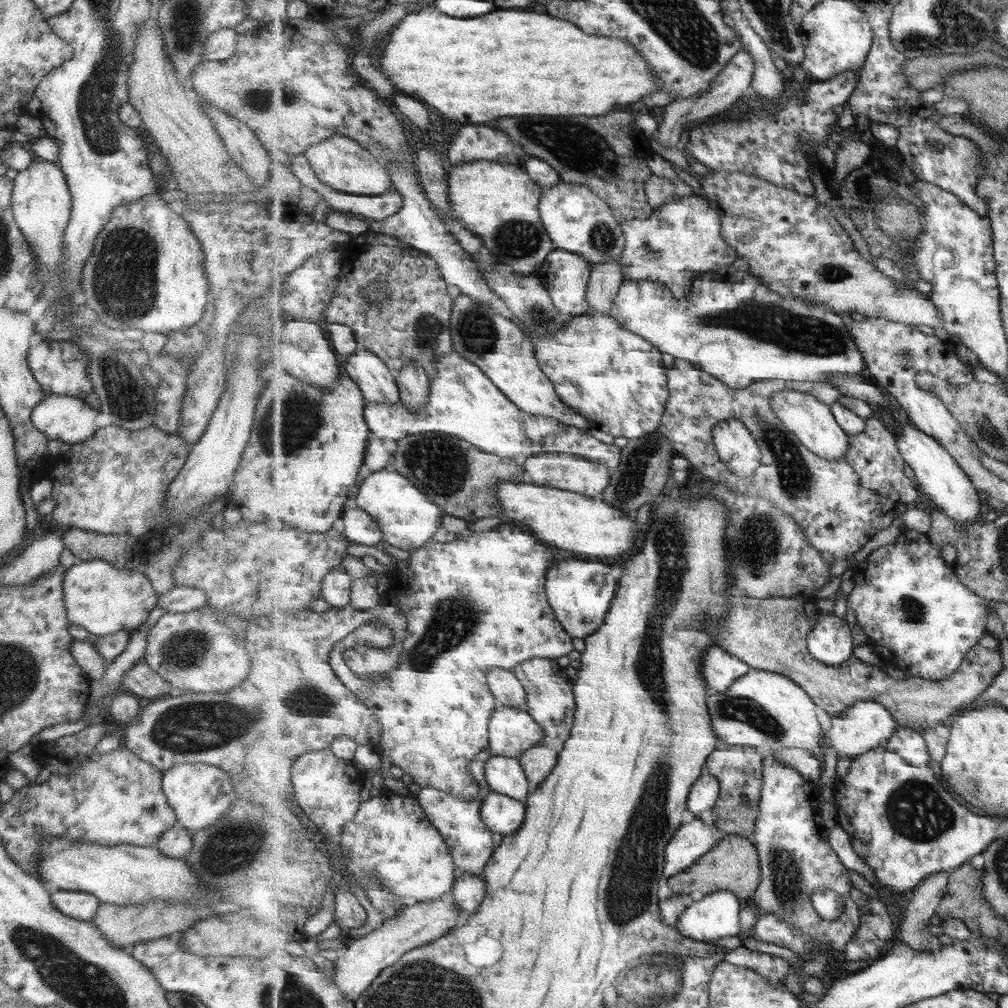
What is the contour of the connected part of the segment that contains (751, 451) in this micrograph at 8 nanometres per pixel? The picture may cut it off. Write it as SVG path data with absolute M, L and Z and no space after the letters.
M739 419L721 421L715 426L715 449L724 463L739 477L752 477L762 465L761 446L752 430Z

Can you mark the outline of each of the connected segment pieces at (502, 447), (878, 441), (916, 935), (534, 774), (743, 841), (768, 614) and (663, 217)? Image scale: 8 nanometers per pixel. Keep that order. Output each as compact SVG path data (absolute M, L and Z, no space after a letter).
M455 350L442 357L431 386L429 402L419 413L409 410L401 400L397 404L369 402L364 412L369 430L381 439L393 439L395 442L407 435L444 432L471 442L487 454L522 461L543 453L558 453L585 457L611 470L621 464L622 448L597 440L589 434L589 429L583 430L548 416L535 416L521 410L485 375L480 366Z
M871 417L866 420L863 432L851 435L849 439L849 453L845 460L860 474L861 485L876 490L877 494L897 501L901 506L918 505L921 491L915 478L905 476L905 459L899 449L896 433L891 432L881 418Z
M951 871L929 875L913 889L906 912L897 923L898 936L917 952L931 952L943 948L941 938L927 930L929 920L946 897Z
M542 740L520 758L531 788L536 789L553 772L557 766L558 754L559 752L551 750Z
M726 834L716 844L713 851L705 854L705 857L697 861L696 865L669 877L667 885L672 891L671 895L691 894L691 892L699 890L703 896L707 896L718 890L728 890L745 902L746 899L751 899L755 896L761 882L761 873L760 855L755 843L741 835Z
M733 593L730 596L730 610L722 616L719 622L706 620L704 631L714 636L716 644L740 658L743 662L757 670L769 670L783 674L793 679L809 696L823 708L831 717L839 716L842 712L852 708L859 701L873 701L881 703L899 722L901 727L913 728L922 733L924 728L934 728L938 724L948 726L954 716L967 710L971 702L977 702L979 696L993 684L996 676L1004 669L1004 660L999 648L984 648L975 645L965 657L960 669L952 677L943 680L929 680L921 677L908 677L905 680L893 678L885 672L883 667L872 665L859 660L854 655L841 666L829 666L817 660L808 651L808 633L816 628L820 611L813 598L805 597L771 597L753 598L743 594Z
M702 195L671 199L654 209L647 220L629 220L622 223L627 245L619 259L627 279L662 282L675 298L687 298L694 280L704 272L731 267L737 260L737 251L727 244L721 234L719 213L711 208Z

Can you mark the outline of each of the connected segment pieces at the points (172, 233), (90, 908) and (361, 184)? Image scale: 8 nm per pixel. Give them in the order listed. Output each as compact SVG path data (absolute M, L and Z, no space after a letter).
M156 190L151 194L146 194L141 198L137 198L131 204L122 204L113 209L110 214L109 222L103 225L101 234L98 234L94 240L91 256L84 262L80 274L80 289L83 298L85 298L84 306L95 312L95 319L101 325L109 329L139 329L143 333L157 333L161 335L169 335L169 333L179 332L179 330L187 329L193 325L197 325L201 321L201 316L204 314L206 302L209 299L209 287L207 278L204 275L203 253L197 239L193 236L191 229L187 226L184 218L181 215L169 209L168 204L159 196L161 190Z
M57 891L50 894L52 905L64 915L80 922L90 922L100 902L82 892Z
M333 133L323 142L311 146L304 154L311 160L312 167L315 169L317 176L331 189L348 192L354 195L377 196L393 190L393 184L388 174L388 168L375 158L374 154L362 142L357 142L357 139L349 138L349 135L341 133Z

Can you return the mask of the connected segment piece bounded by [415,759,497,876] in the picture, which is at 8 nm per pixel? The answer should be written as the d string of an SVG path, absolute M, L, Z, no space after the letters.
M473 759L468 764L468 770L481 787L477 798L467 800L463 796L447 794L447 791L437 790L437 788L431 788L431 786L422 788L415 798L425 810L429 821L445 838L445 842L449 845L449 851L453 854L453 861L457 864L456 868L461 869L461 872L470 872L482 876L497 849L495 840L493 840L493 831L485 825L484 819L481 817L483 802L493 790L489 787L486 779L484 762Z

